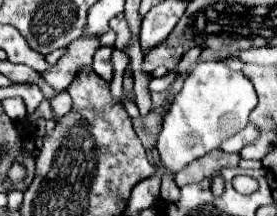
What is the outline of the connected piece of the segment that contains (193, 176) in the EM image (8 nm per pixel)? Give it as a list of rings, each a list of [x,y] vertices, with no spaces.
[[[210,151],[206,157],[200,157],[188,165],[188,177],[176,177],[176,185],[188,185],[198,183],[206,177],[214,179],[218,177],[218,171],[222,167],[238,167],[240,155],[238,153],[224,153],[224,151]]]

